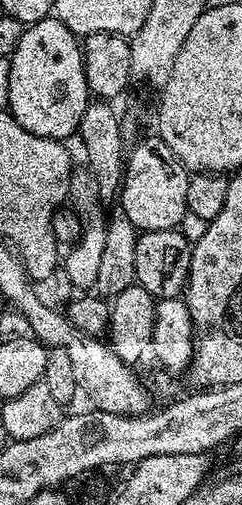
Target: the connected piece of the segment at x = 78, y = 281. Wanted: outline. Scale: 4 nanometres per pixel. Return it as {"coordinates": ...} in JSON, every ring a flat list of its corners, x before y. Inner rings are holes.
{"coordinates":[[80,167,73,170,71,185,68,187,68,205,72,211,61,209,52,218,52,228,56,234,57,244,72,243,78,241,66,257,66,263,62,265,62,271,66,273,67,279,78,289,78,291,91,290,97,281,99,262,102,261,103,246,106,243,107,218,105,212,102,213,103,202,100,197,98,183,89,174,87,168]]}

